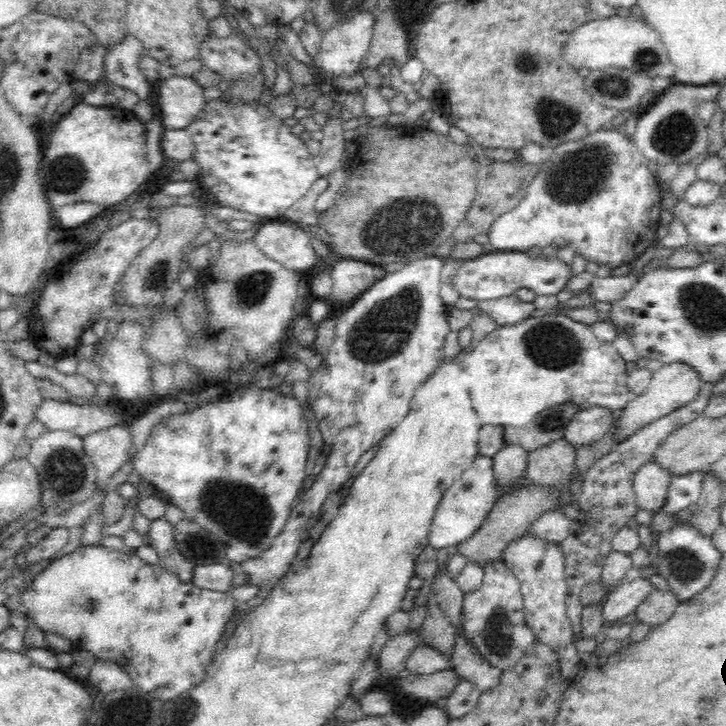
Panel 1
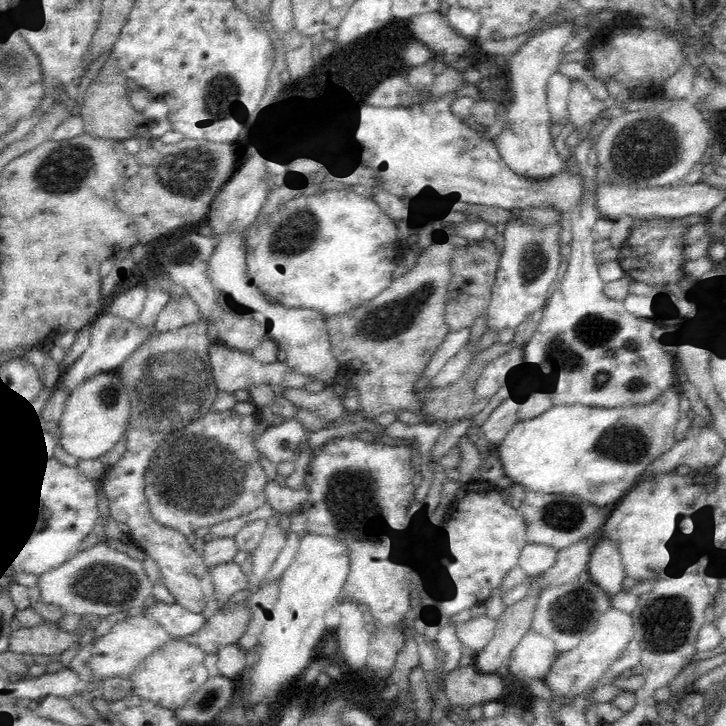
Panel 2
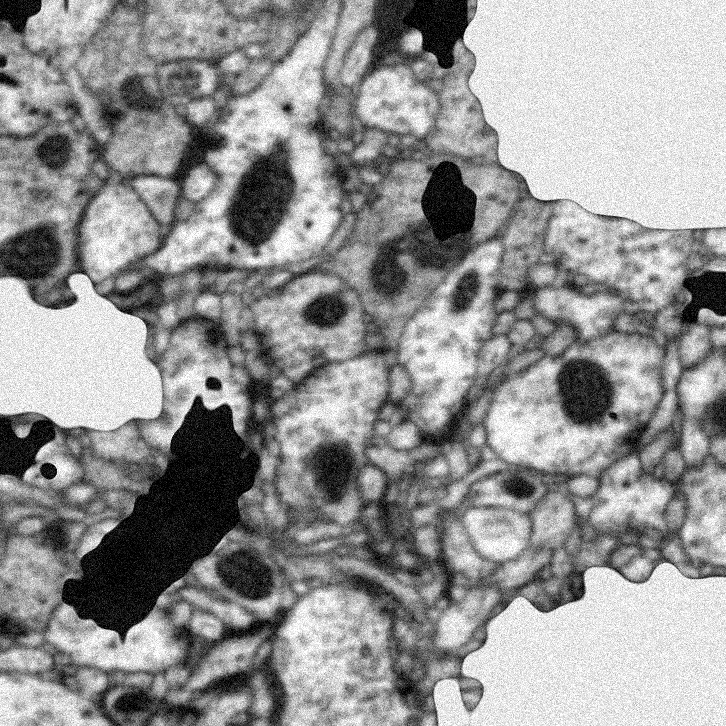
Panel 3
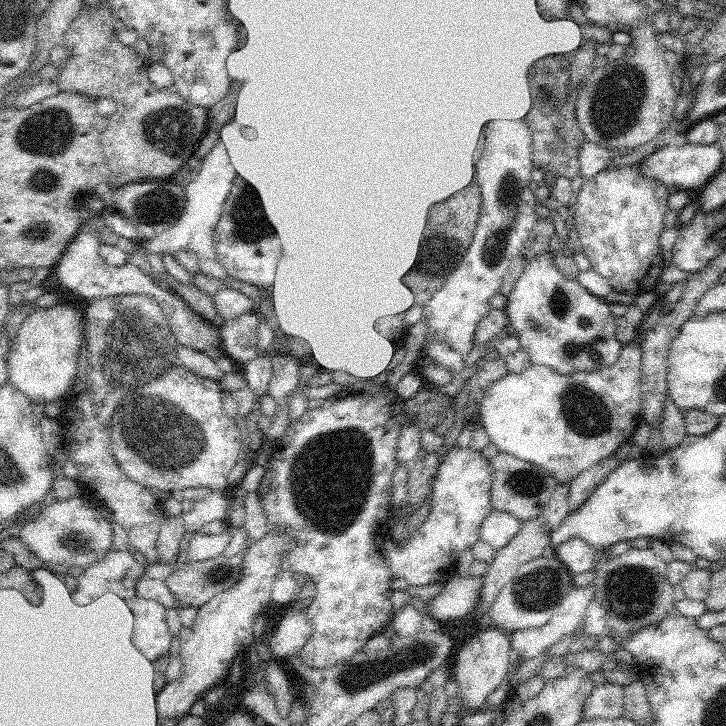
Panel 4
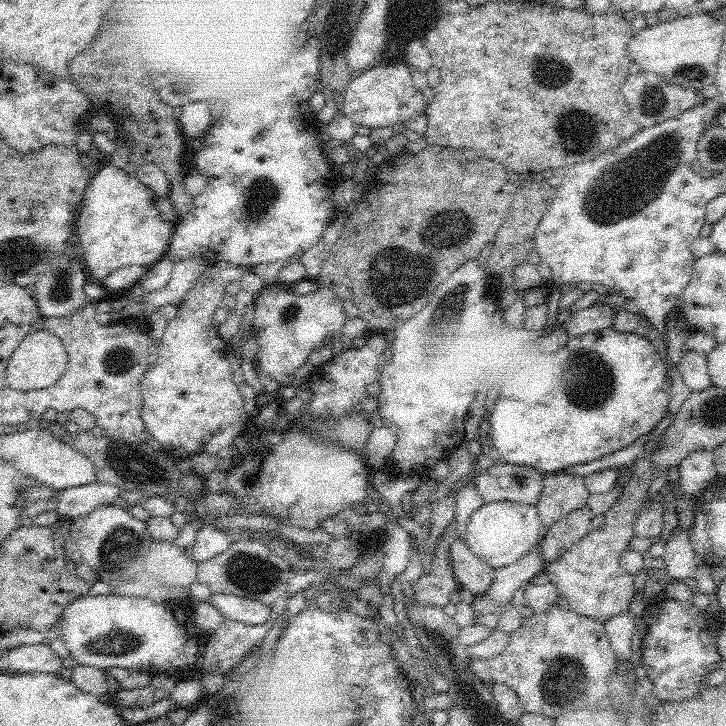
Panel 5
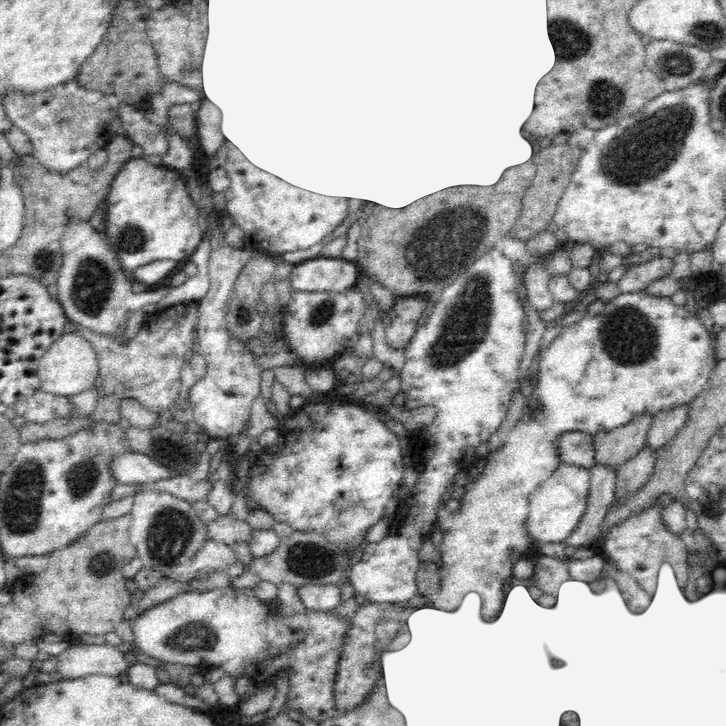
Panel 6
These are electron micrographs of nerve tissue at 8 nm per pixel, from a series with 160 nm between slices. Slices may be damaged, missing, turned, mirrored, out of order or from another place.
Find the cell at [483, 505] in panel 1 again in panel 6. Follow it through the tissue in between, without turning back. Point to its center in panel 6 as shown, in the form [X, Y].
[558, 505]

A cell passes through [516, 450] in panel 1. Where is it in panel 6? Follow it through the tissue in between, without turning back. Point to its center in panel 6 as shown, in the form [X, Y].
[603, 477]

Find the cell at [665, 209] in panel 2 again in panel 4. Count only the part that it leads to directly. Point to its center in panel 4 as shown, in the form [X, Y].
[690, 168]

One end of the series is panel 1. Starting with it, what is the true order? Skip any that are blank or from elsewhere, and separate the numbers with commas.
1, 6, 5, 3, 4, 2

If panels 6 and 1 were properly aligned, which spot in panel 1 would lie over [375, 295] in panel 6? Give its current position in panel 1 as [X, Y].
[320, 267]

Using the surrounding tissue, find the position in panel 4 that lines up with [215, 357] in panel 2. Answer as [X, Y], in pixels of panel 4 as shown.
[188, 322]

